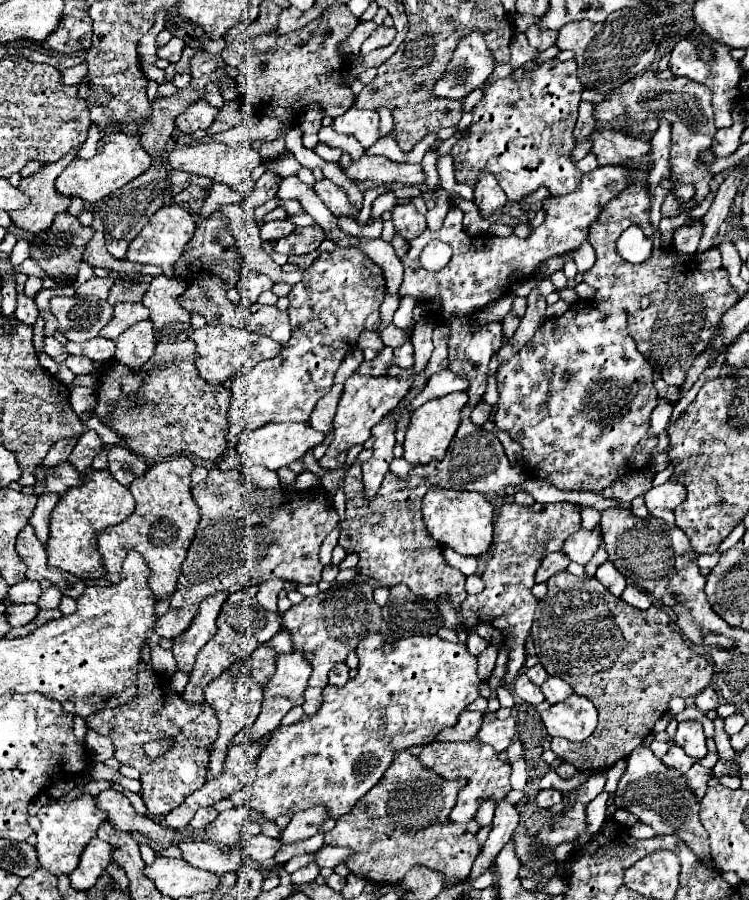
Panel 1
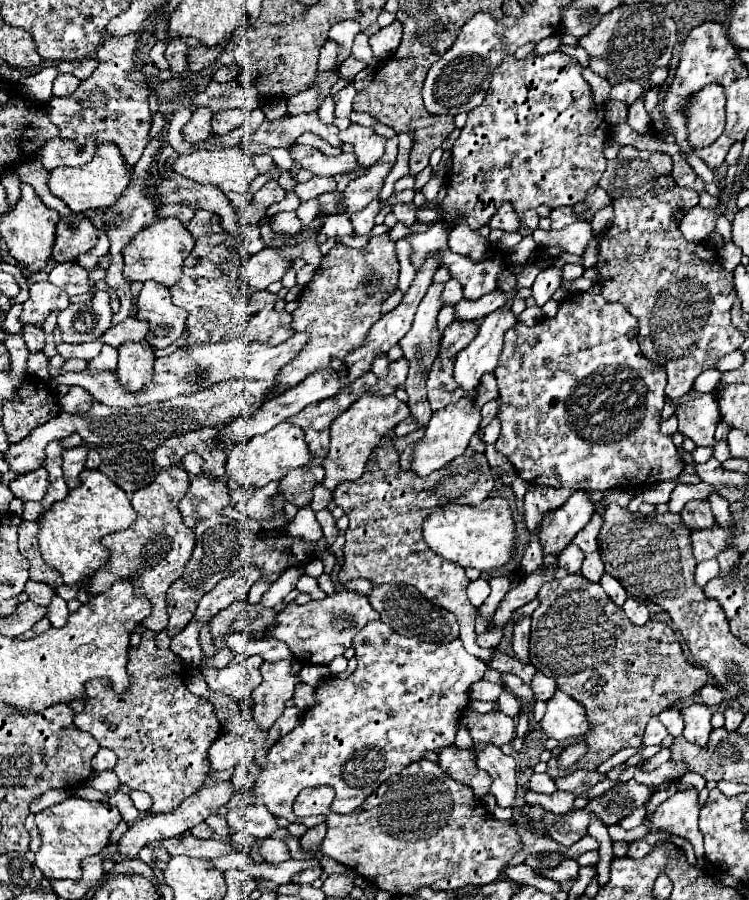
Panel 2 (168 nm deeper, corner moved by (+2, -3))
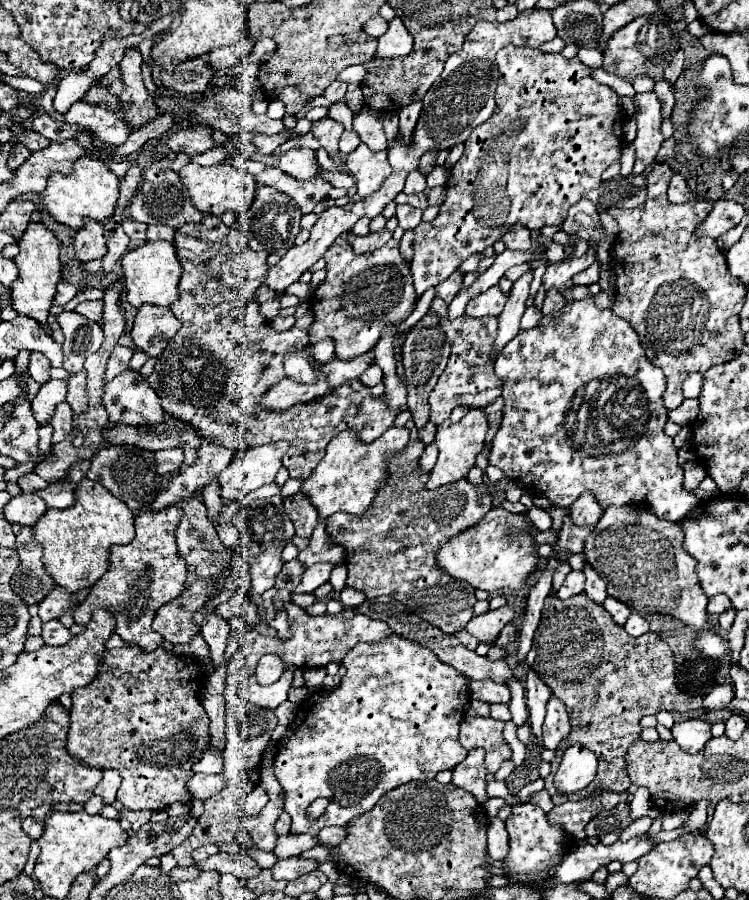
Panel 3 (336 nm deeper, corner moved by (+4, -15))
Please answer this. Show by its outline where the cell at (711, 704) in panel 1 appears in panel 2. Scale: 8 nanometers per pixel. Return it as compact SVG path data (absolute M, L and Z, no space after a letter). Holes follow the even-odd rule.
M706 684L706 686L700 690L700 696L702 696L702 702L704 702L706 706L716 706L716 704L722 702L722 692L720 692L716 686L712 686L712 684Z

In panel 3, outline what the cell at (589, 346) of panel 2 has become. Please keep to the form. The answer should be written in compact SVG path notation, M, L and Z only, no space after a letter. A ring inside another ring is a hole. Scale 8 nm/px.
M592 298L582 300L582 302L568 302L560 312L556 312L552 316L544 316L536 328L520 330L518 336L512 338L504 346L504 350L500 352L500 356L494 362L494 368L496 368L496 376L500 376L500 380L502 380L504 408L502 408L500 430L496 432L496 436L492 440L490 464L500 468L524 492L528 492L530 496L546 496L554 506L562 506L562 508L570 508L574 504L574 500L584 492L594 494L598 504L602 506L602 510L606 510L612 504L626 506L626 504L648 502L654 508L654 514L664 520L682 520L684 516L688 516L688 512L692 512L696 508L696 504L700 500L692 492L684 490L684 486L682 486L684 472L678 466L676 448L672 444L672 438L666 436L662 430L664 424L668 422L668 410L662 400L662 394L666 390L666 378L660 372L660 368L650 364L648 358L644 356L644 348L640 346L640 340L638 340L638 334L634 332L634 328L626 320L614 316L612 310L598 310Z

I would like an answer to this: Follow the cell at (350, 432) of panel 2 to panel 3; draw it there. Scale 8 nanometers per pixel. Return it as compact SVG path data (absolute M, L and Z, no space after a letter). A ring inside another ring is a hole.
M392 426L374 442L360 440L358 432L344 430L338 432L336 438L326 448L326 456L318 464L318 468L304 480L302 492L310 496L312 504L316 506L322 518L332 516L334 512L348 512L348 514L362 514L372 504L376 496L376 488L380 480L384 480L384 464L392 452L402 450L408 444L408 428Z

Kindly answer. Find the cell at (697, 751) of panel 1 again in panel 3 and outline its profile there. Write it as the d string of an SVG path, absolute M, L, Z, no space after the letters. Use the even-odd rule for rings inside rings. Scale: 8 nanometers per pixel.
M684 720L672 726L672 736L680 744L680 748L688 754L696 754L704 748L704 744L712 738L710 722L708 720Z

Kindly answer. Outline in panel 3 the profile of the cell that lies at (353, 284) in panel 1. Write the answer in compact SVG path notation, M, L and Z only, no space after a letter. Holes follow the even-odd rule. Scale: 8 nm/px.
M340 236L324 254L326 260L326 280L318 286L318 290L324 290L324 296L314 300L312 310L314 310L314 322L308 328L308 338L310 344L320 342L322 338L332 338L336 344L336 358L340 360L352 360L360 354L366 354L374 348L374 344L380 338L380 332L386 324L400 324L402 320L406 320L414 306L416 306L416 292L412 292L412 276L408 272L406 262L402 260L400 252L398 252L398 242L390 240L388 244L384 244L382 248L356 256L352 252L352 246L346 242L344 236Z

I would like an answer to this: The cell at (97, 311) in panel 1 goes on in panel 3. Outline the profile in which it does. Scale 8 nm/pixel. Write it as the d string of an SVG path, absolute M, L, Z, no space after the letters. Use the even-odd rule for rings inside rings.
M62 312L58 316L58 324L66 338L62 344L62 350L64 350L62 368L68 370L70 374L82 372L84 358L102 346L102 340L104 340L102 326L92 320L86 320L78 312Z

